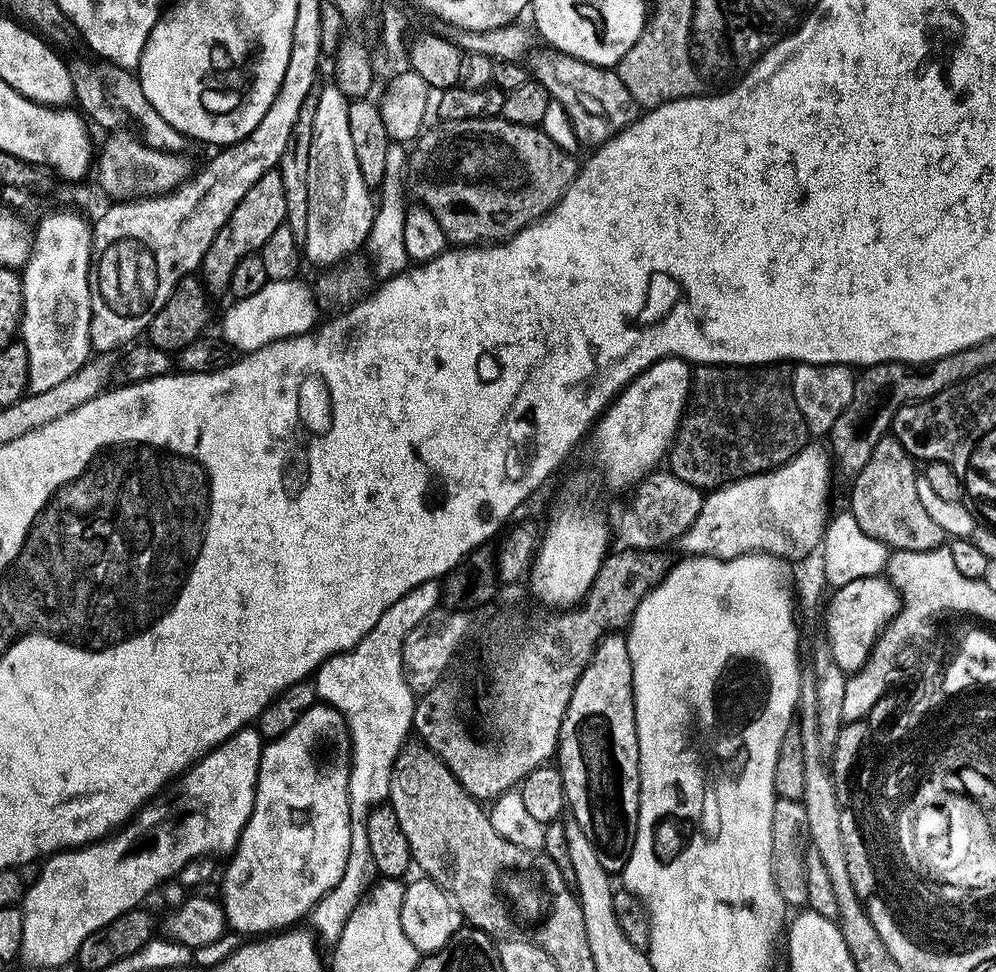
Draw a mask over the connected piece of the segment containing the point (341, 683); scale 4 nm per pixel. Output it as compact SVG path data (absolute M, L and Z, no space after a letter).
M428 581L412 588L383 612L374 630L362 642L348 652L336 653L324 660L314 674L317 697L343 714L352 743L347 790L351 836L346 869L342 880L312 911L315 931L328 944L338 940L352 910L378 878L368 842L367 818L375 805L387 799L393 763L407 741L407 734L413 729L416 696L404 678L402 648L408 631L414 629L437 603L436 586L433 581Z

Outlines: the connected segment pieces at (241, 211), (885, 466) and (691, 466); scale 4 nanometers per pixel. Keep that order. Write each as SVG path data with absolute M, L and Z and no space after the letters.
M279 171L266 172L254 186L251 186L225 224L214 235L214 240L206 250L199 267L199 271L204 272L203 287L211 295L212 292L216 296L227 293L232 287L232 275L238 262L242 262L247 256L257 255L266 238L270 238L270 234L274 234L274 230L278 230L278 226L285 224L287 219L286 190L282 186Z
M889 434L880 439L878 446L874 446L870 462L866 462L866 466L862 466L862 470L851 481L851 514L862 531L889 550L930 551L945 543L942 526L938 526L938 522L926 514L926 509L918 499L917 475L917 461L896 441L895 436Z
M709 364L697 367L694 372L694 408L696 404L696 412L689 411L685 415L682 427L672 442L672 447L666 457L666 464L671 473L681 479L682 482L689 483L692 487L701 490L711 490L723 488L724 485L734 480L744 479L747 476L774 471L776 468L782 467L784 463L790 462L809 442L810 433L806 422L802 418L802 410L798 410L798 402L794 402L794 394L792 393L789 377L785 373L783 376L778 369L779 367L776 366L745 366L742 364Z

